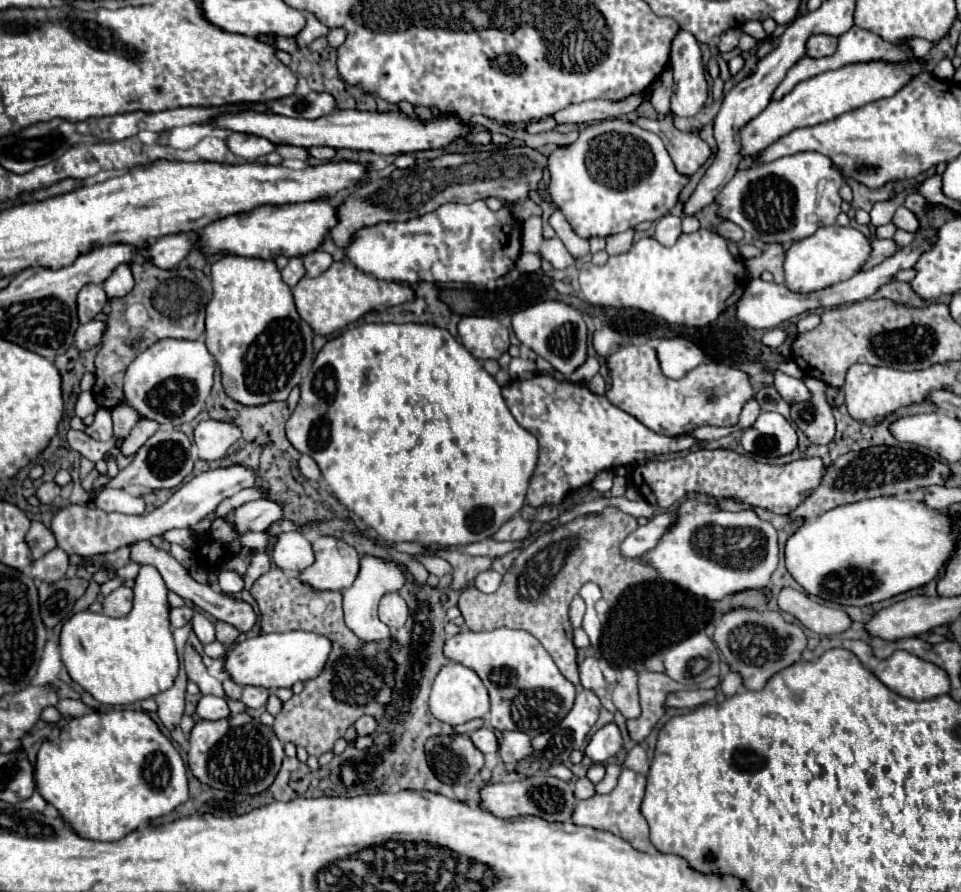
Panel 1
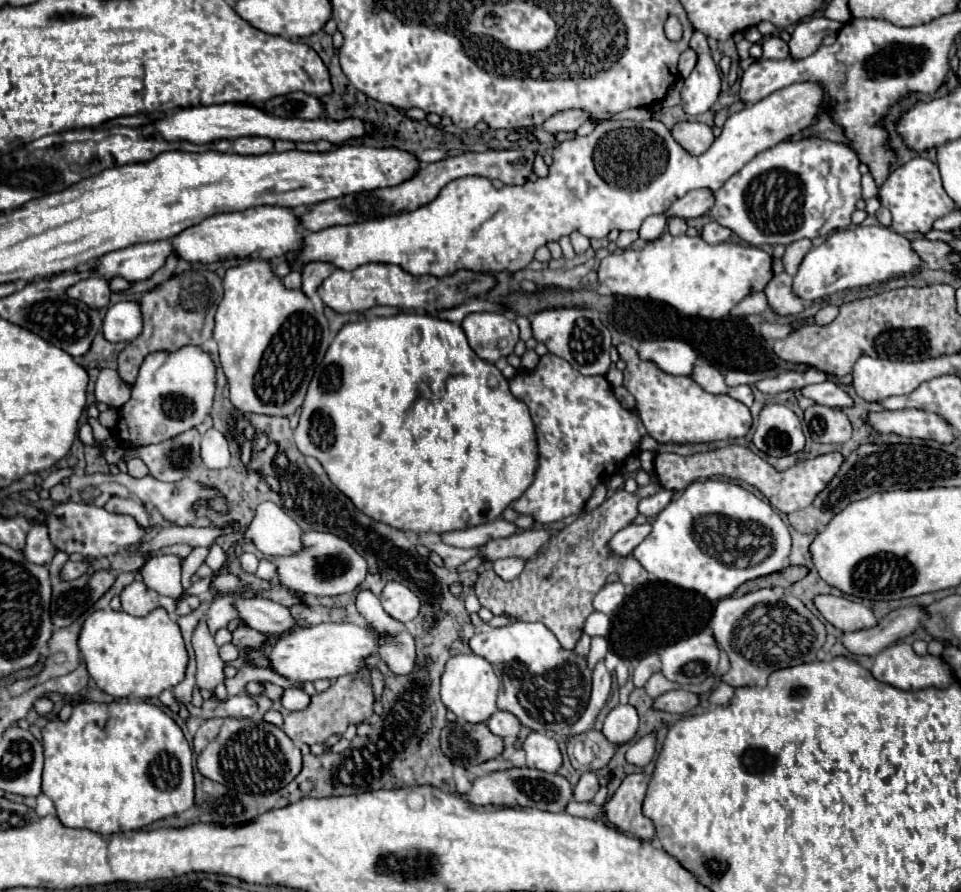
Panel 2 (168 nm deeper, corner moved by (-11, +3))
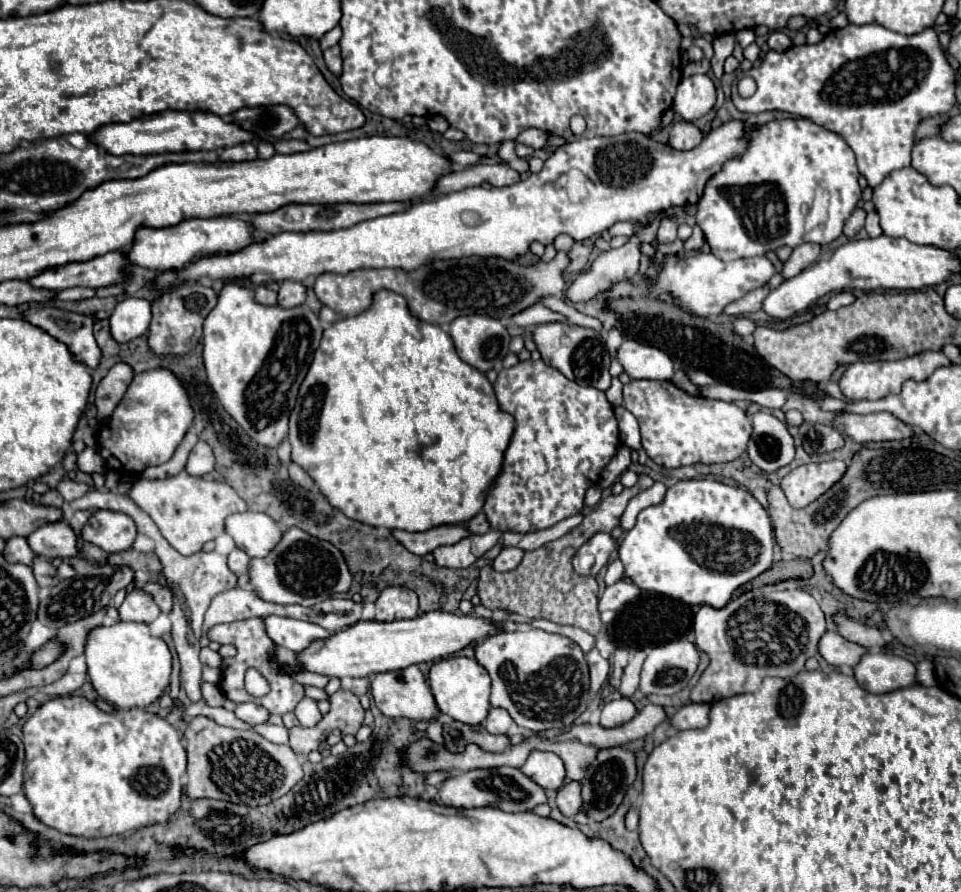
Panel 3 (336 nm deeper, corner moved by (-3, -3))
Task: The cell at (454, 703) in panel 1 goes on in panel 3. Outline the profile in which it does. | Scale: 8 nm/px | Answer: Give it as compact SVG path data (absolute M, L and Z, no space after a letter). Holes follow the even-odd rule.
M444 657L432 663L428 671L428 683L432 687L436 705L444 715L450 715L452 719L468 725L480 725L486 719L490 711L490 677L488 671L476 659Z

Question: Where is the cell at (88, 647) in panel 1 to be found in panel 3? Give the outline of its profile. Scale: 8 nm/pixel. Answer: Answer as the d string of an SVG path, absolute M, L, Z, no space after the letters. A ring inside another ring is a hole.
M122 621L112 627L96 627L88 635L84 653L86 653L86 663L88 663L88 675L90 675L94 689L104 701L108 701L110 705L118 709L132 709L132 707L144 709L150 703L154 703L170 683L170 671L172 671L170 649L164 643L164 639L150 635L150 629L146 623L124 623Z

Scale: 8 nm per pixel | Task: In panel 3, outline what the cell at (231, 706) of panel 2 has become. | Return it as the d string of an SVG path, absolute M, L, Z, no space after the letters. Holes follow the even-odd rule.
M240 703L234 713L236 713L238 719L242 719L242 721L246 721L246 723L252 723L252 725L266 723L268 717L270 717L270 713L268 713L264 707L254 705L254 703Z

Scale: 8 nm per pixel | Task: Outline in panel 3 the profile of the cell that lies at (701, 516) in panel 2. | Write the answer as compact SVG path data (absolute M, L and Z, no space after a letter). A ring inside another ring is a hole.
M716 479L676 481L664 495L662 503L638 513L636 525L624 533L618 545L618 557L624 565L624 577L650 593L668 595L688 605L724 607L732 593L764 573L772 565L774 531L766 509L742 487L726 485Z

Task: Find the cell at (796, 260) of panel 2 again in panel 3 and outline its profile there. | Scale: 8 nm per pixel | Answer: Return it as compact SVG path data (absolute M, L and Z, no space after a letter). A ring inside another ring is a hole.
M804 243L804 245L798 245L794 249L794 253L790 255L790 259L784 263L784 269L782 269L782 275L786 279L790 277L796 277L800 271L804 271L806 267L814 265L820 257L820 251L822 247L816 245L816 243Z

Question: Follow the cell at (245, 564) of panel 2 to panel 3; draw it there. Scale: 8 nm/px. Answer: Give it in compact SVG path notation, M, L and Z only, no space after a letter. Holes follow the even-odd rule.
M234 549L230 555L228 555L228 567L234 571L234 573L248 573L248 565L250 565L250 557L240 551L240 549Z

